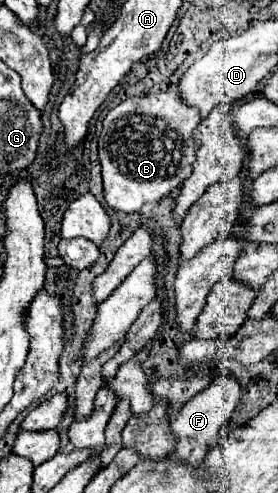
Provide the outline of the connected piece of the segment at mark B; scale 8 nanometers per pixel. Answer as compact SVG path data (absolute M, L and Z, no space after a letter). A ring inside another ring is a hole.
M176 86L160 94L128 98L112 108L102 122L102 134L98 138L108 206L120 212L138 212L146 202L158 202L182 186L196 160L198 144L194 130L200 120L198 108L182 102Z

